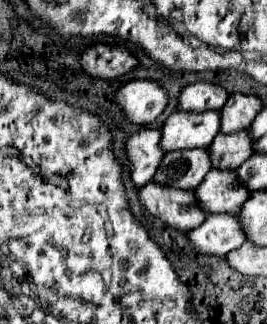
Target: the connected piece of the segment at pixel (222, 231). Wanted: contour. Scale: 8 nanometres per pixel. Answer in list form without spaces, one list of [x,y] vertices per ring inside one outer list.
[[[211,214],[205,224],[191,230],[187,236],[199,252],[217,258],[225,258],[233,248],[239,248],[247,240],[237,214]]]

